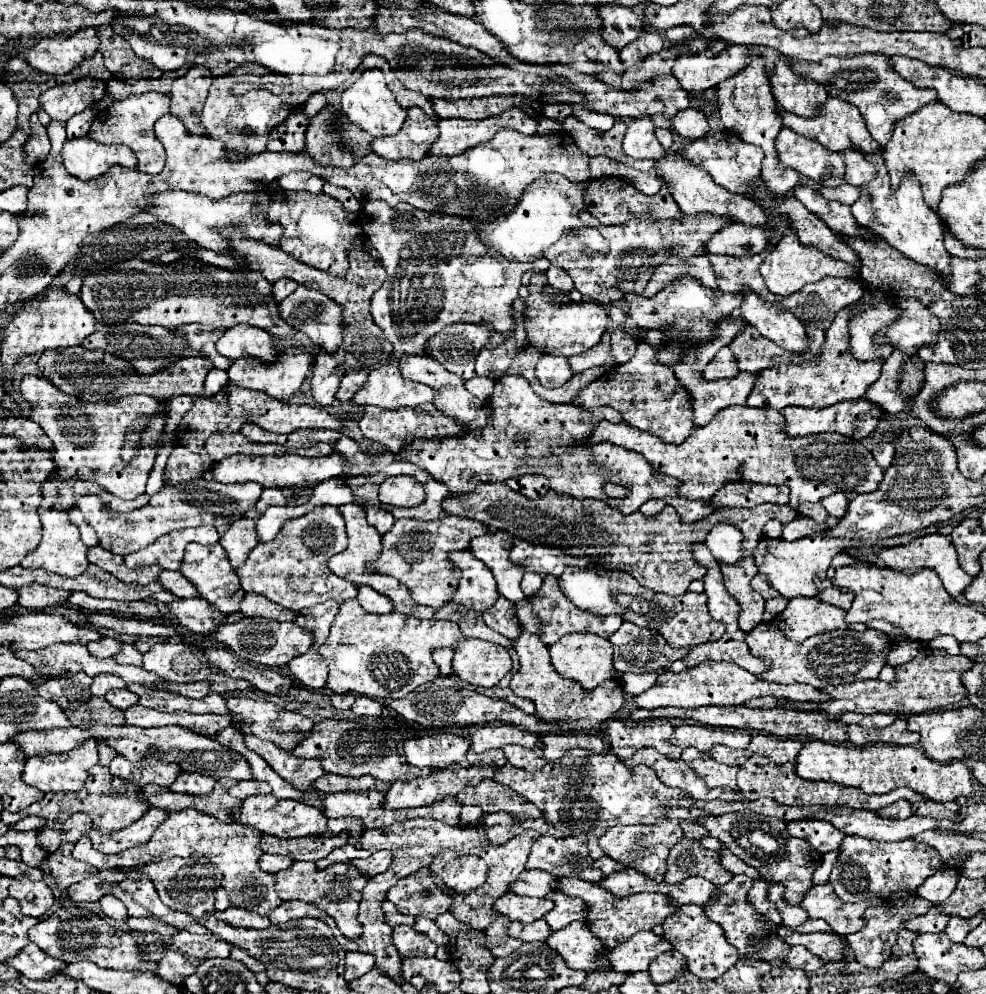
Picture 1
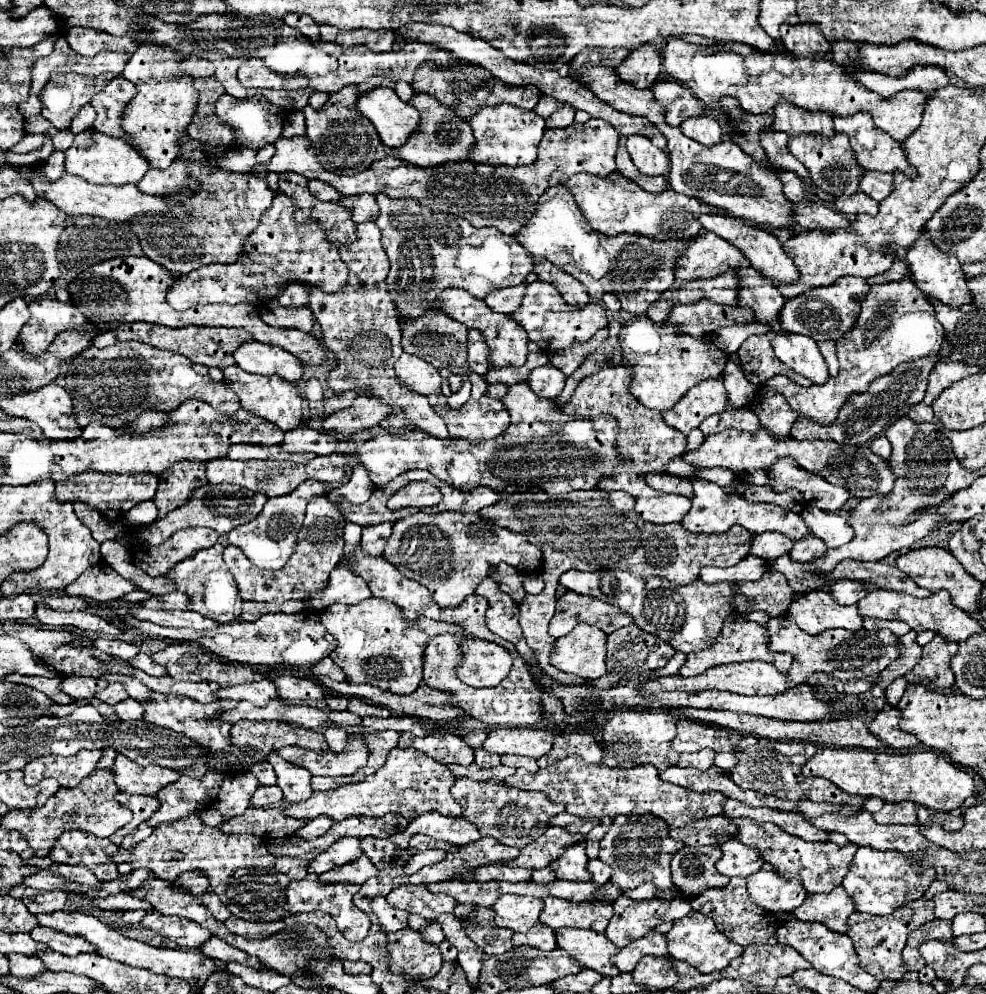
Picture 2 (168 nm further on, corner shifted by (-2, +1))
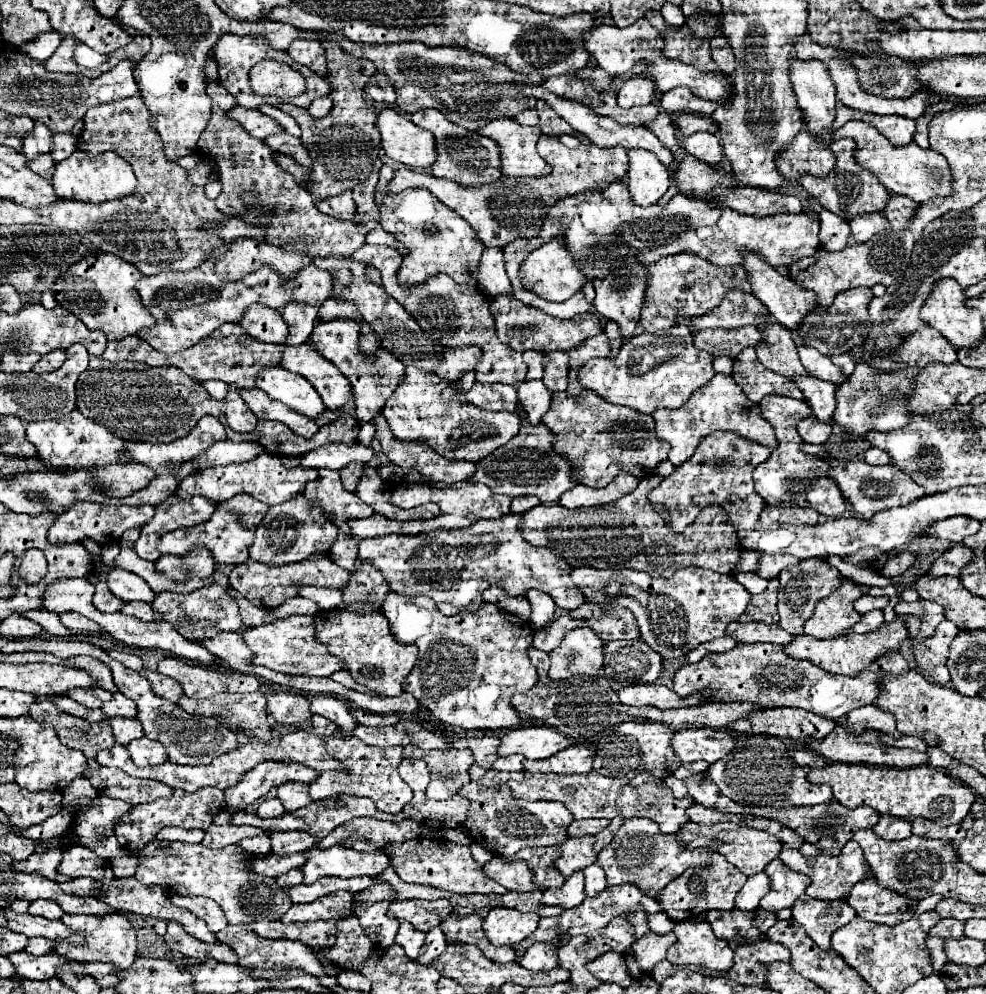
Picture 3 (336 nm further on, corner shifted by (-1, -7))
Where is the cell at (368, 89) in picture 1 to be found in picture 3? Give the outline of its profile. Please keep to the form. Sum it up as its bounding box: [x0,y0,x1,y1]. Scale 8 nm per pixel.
[375,107,435,169]

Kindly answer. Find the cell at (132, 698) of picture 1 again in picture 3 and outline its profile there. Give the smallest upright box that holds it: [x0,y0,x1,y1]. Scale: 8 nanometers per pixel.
[109,717,143,745]

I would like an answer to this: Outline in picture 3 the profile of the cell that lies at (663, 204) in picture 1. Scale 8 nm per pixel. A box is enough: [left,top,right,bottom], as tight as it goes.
[503,181,819,319]

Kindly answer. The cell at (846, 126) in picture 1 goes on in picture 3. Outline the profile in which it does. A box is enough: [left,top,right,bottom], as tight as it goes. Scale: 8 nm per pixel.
[833,121,951,203]

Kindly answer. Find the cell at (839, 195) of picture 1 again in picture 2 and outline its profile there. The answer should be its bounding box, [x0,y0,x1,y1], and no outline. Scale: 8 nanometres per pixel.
[834,193,878,217]

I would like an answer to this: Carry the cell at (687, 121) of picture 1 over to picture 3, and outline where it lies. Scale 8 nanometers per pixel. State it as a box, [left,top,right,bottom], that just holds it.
[683,133,723,165]

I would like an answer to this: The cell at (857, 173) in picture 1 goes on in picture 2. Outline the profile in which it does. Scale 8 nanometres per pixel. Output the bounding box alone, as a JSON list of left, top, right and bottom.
[860,171,892,203]

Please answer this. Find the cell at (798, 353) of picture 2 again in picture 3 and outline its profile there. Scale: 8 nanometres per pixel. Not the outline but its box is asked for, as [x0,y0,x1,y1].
[793,375,837,421]

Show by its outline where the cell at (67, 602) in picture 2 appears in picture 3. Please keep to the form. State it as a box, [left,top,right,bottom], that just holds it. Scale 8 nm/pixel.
[59,613,103,633]

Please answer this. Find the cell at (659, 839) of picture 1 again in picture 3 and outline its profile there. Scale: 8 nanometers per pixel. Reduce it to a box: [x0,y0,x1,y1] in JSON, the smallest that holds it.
[597,819,709,897]

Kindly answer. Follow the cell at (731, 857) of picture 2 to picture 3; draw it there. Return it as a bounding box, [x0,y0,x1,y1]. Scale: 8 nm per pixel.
[737,873,769,911]

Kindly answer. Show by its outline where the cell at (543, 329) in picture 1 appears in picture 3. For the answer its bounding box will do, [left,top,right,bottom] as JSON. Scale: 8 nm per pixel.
[491,295,603,353]

